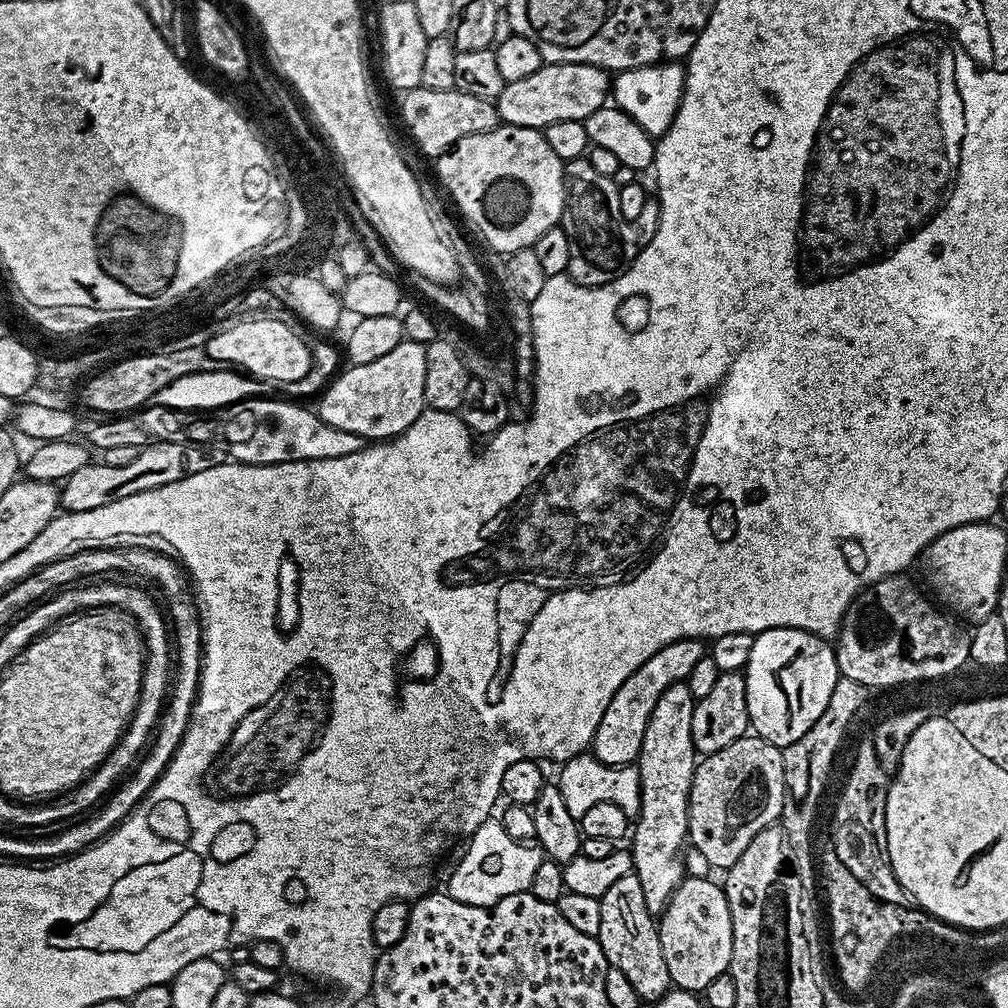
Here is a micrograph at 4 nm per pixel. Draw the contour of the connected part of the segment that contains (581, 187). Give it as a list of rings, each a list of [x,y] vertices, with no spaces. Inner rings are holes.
[[[586,158],[565,163],[564,191],[566,203],[562,227],[570,242],[567,275],[572,277],[575,284],[601,288],[621,276],[648,245],[650,238],[654,238],[660,221],[659,203],[649,203],[647,212],[638,214],[636,220],[622,218],[622,210],[618,210],[619,188],[610,176],[598,174],[598,170],[594,170]]]

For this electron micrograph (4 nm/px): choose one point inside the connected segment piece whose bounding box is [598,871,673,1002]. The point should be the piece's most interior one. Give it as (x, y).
(630, 937)

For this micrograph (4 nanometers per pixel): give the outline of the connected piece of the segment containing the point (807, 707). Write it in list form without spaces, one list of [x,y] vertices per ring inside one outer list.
[[[768,628],[755,633],[755,637],[750,662],[743,671],[748,722],[755,735],[783,750],[798,742],[798,738],[802,738],[802,734],[822,718],[822,710],[826,710],[826,702],[830,702],[830,694],[834,694],[834,686],[841,677],[840,667],[836,665],[836,649],[825,637],[797,628]]]

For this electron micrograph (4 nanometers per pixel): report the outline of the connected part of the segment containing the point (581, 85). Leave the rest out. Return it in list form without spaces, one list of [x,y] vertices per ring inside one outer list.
[[[544,64],[534,74],[518,82],[505,84],[502,94],[496,97],[494,103],[504,124],[543,130],[559,120],[584,120],[590,114],[594,114],[594,110],[605,107],[609,96],[610,76],[605,69],[595,68],[589,64]]]

